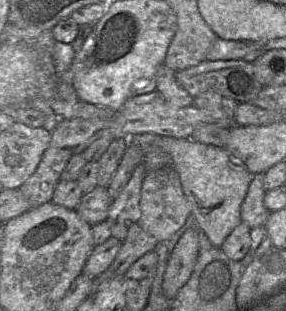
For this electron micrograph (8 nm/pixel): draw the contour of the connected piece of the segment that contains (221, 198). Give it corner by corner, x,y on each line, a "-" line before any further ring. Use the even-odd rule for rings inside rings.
137,133
129,138
129,143
138,144
143,152
149,147
159,147
169,153
172,165
178,172
183,192
191,205
191,212
196,217
200,227
206,233
213,245
220,247
231,232
242,222
241,206
247,194
253,175
225,148
207,145
189,139
180,139
166,135
152,133

